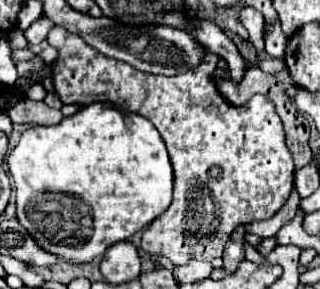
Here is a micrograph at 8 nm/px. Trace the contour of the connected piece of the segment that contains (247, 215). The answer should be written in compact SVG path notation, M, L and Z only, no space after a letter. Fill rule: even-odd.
M54 26L54 28L50 30L50 34L48 34L46 40L48 40L50 46L54 46L54 48L58 50L58 58L56 58L54 64L52 64L52 80L54 80L54 90L56 90L56 94L60 96L62 104L80 104L80 106L88 106L88 104L92 104L92 102L110 102L110 104L114 104L114 106L120 108L120 110L136 112L136 114L148 118L148 120L156 126L156 130L160 132L160 136L162 136L164 142L166 142L170 160L172 160L172 166L174 166L174 198L172 198L172 204L168 206L168 210L164 210L164 212L144 230L142 248L144 248L146 252L150 252L150 254L154 254L154 256L164 256L164 258L168 258L172 264L186 264L186 260L190 260L190 258L208 260L208 262L210 262L214 256L222 256L224 244L226 244L226 240L230 238L232 230L234 230L238 224L246 224L246 222L252 222L252 220L266 220L266 218L274 216L276 210L282 208L282 204L288 200L288 196L290 196L290 192L292 192L292 184L294 184L294 162L292 162L290 150L286 148L282 122L280 122L280 118L278 118L278 114L276 114L276 110L274 110L274 104L272 104L266 96L256 94L246 106L232 106L232 104L218 92L218 88L216 88L216 84L214 84L214 78L212 78L212 72L214 72L214 68L216 68L218 56L210 54L210 56L206 56L206 64L202 64L202 66L198 66L198 68L194 68L194 70L188 70L188 72L184 72L184 74L178 74L178 76L154 76L154 74L140 72L140 70L132 68L132 66L126 64L126 62L120 62L120 60L114 60L114 58L108 58L108 56L100 54L98 50L94 50L92 46L88 46L80 36L68 32L68 30L62 28L62 26ZM214 164L222 166L222 170L224 170L224 176L222 176L220 180L208 178L208 168L214 166Z

